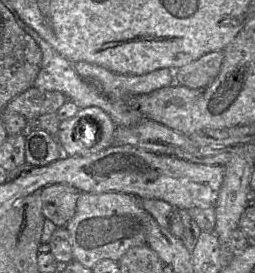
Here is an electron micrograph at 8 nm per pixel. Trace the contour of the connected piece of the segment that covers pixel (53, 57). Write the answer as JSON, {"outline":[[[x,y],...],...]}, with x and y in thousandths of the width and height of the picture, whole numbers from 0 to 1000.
{"outline":[[[98,88],[86,95],[118,121],[110,125],[157,179],[165,212],[149,271],[133,293],[129,319],[176,333],[243,337],[271,366],[286,370],[310,399],[345,388],[404,392],[443,418],[455,462],[525,462],[545,451],[545,418],[533,403],[502,403],[475,414],[475,399],[447,392],[451,370],[396,344],[384,315],[322,289],[286,249],[286,231],[231,201],[180,150],[173,150],[125,103]]]}

